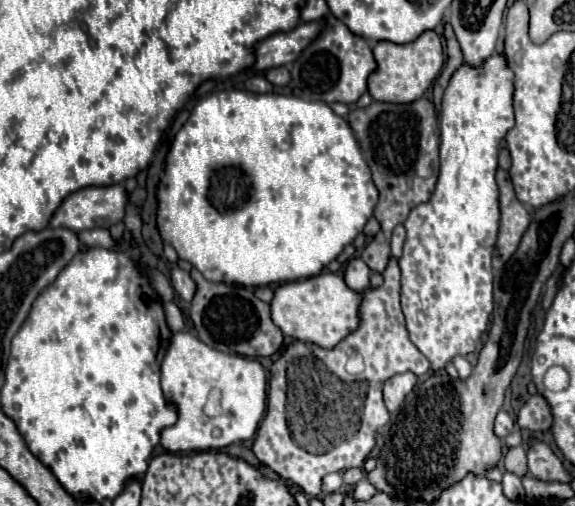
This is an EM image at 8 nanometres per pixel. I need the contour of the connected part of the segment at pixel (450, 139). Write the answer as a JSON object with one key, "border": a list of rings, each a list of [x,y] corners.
{"border":[[[494,53],[480,67],[462,63],[450,77],[442,97],[440,117],[440,175],[428,203],[414,207],[404,223],[406,241],[400,259],[402,271],[402,311],[412,343],[428,357],[432,369],[442,369],[454,355],[468,355],[478,349],[482,333],[488,329],[492,303],[492,251],[498,235],[500,207],[494,173],[498,167],[498,147],[514,125],[512,111],[514,73],[502,53]]]}

